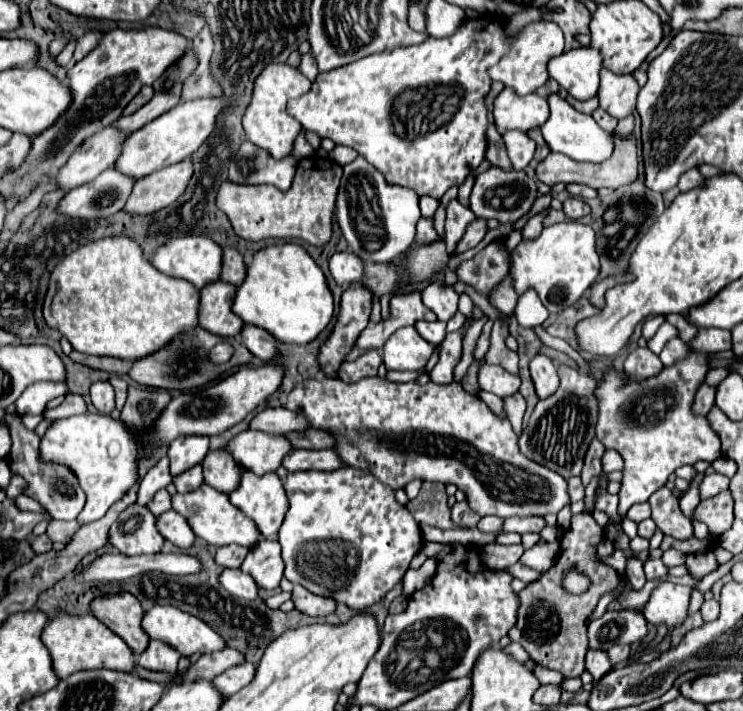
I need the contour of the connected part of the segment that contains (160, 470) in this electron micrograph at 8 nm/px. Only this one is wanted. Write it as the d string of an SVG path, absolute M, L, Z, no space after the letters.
M164 456L148 474L146 478L142 480L140 484L140 490L138 490L138 504L148 504L148 500L162 488L166 488L170 482L172 482L172 476L170 476L170 468L168 468L170 460L168 456Z

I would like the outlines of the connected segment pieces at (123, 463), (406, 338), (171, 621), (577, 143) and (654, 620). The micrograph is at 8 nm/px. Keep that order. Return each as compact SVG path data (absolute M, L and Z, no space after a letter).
M80 414L64 420L56 420L52 428L42 438L40 458L46 462L66 464L80 480L82 490L88 496L88 502L78 518L78 522L90 524L100 520L106 510L120 500L128 488L138 478L138 456L144 454L144 446L126 432L122 420L114 420L106 414Z
M402 328L394 332L384 348L382 360L386 370L420 370L434 352L434 344L422 340L416 328Z
M154 606L146 610L142 630L152 640L162 640L174 646L182 656L216 652L226 646L222 636L208 628L208 624L174 606Z
M558 94L548 96L548 104L550 104L550 118L546 120L546 124L540 130L552 152L560 152L576 162L592 162L592 164L602 164L612 156L614 134L602 130L590 114L578 112L566 100L562 100Z
M662 584L652 592L642 614L652 626L664 624L668 630L674 630L688 620L690 594L692 594L690 586Z

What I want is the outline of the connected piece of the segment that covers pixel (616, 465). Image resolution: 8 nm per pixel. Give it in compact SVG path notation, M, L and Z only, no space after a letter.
M606 450L604 456L602 456L602 472L604 474L610 474L610 472L618 472L622 470L624 462L620 458L620 454L616 450Z

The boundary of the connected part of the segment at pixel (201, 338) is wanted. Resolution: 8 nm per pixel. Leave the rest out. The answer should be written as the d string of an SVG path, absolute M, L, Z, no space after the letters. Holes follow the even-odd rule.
M194 326L194 328L184 328L178 336L174 336L174 340L170 340L170 344L162 346L160 350L156 350L154 354L148 354L144 358L134 360L132 370L128 372L128 376L142 384L142 386L150 386L150 388L162 388L162 390L190 390L190 388L200 388L206 386L208 382L220 378L224 374L224 370L230 370L234 366L242 366L242 364L250 364L252 354L250 350L238 342L238 338L222 338L216 336L208 330L204 330L202 326ZM218 342L230 342L234 348L232 358L226 364L212 364L208 358L208 352L218 344Z

